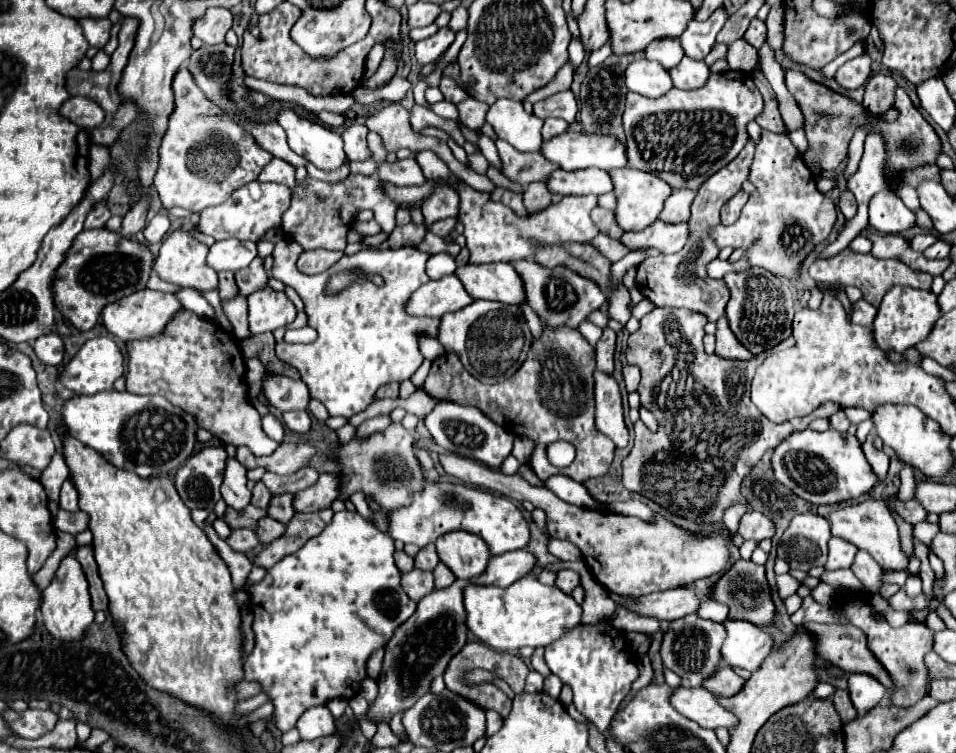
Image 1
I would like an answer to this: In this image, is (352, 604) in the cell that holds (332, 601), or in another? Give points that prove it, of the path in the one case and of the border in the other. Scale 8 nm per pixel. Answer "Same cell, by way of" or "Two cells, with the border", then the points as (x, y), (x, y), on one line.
Same cell, by way of (351, 606)

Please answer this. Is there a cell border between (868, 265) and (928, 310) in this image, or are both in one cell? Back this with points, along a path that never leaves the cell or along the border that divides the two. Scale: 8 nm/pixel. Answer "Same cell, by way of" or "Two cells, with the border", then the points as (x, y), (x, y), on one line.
Two cells, with the border (878, 307), (880, 307), (880, 304), (882, 303), (884, 296), (894, 286), (904, 285), (909, 286), (910, 288), (931, 291)

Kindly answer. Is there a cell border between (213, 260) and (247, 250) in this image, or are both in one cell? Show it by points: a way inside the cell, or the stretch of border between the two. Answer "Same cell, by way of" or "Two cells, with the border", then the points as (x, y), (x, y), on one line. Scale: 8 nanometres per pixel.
Same cell, by way of (230, 256)

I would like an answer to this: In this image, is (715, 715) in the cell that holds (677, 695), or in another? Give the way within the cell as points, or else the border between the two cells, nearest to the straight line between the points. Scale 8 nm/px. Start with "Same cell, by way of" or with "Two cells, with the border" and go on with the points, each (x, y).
Same cell, by way of (690, 709)

